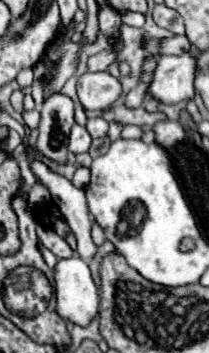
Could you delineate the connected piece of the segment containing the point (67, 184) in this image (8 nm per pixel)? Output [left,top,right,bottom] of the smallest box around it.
[28,156,96,260]

